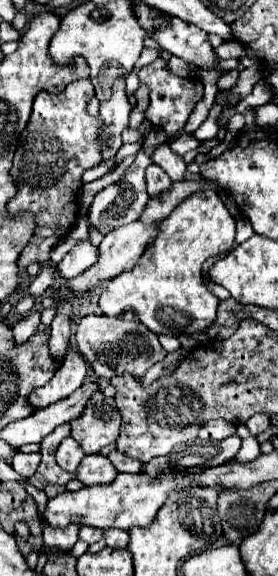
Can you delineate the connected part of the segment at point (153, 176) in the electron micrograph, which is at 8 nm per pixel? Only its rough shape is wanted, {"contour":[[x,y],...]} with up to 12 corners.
{"contour":[[158,165],[146,169],[150,197],[170,189],[168,177]]}

